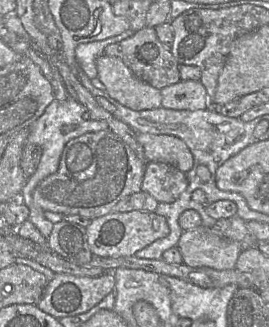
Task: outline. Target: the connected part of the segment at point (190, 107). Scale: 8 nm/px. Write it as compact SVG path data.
M180 81L160 90L162 107L172 110L196 111L210 108L207 91L200 81Z

